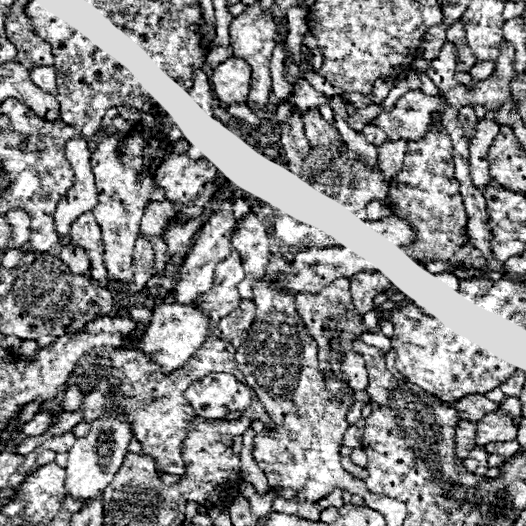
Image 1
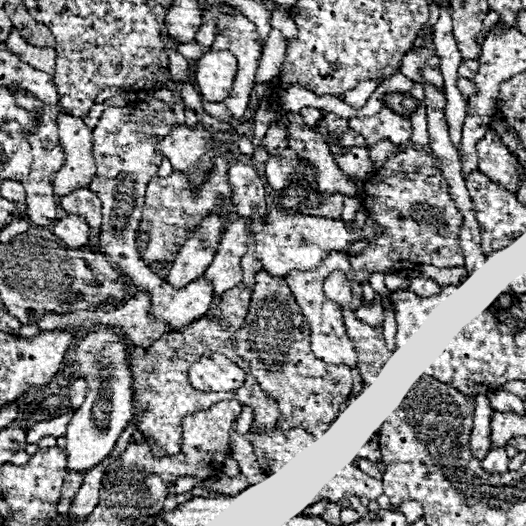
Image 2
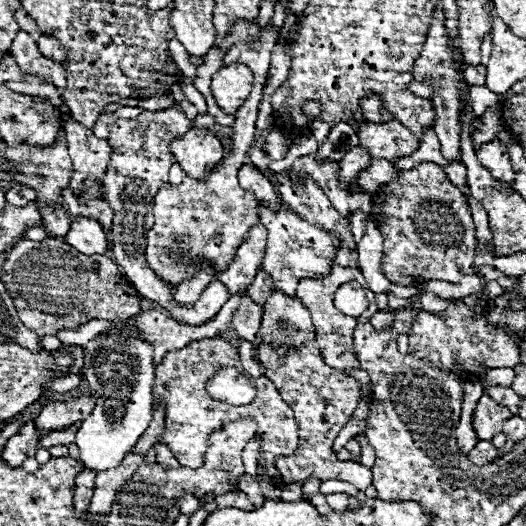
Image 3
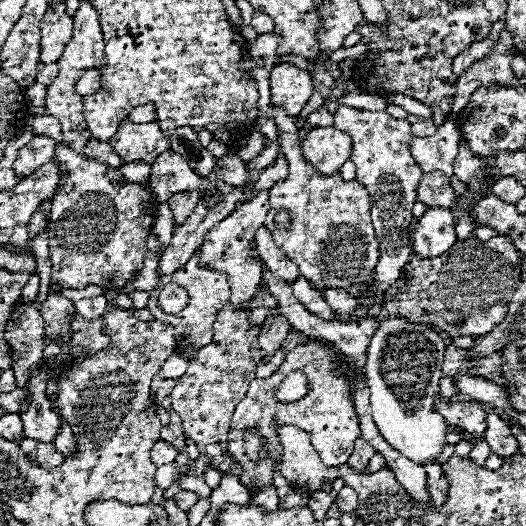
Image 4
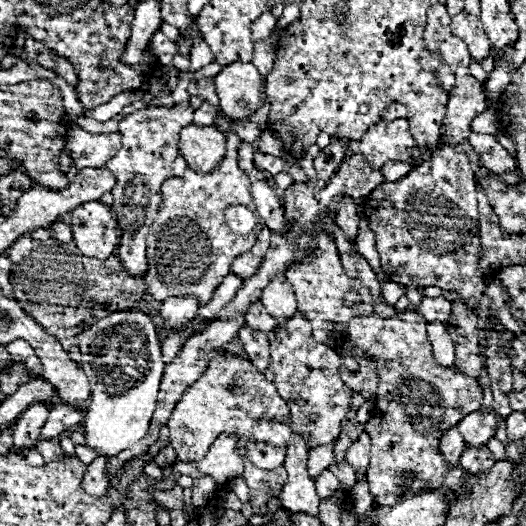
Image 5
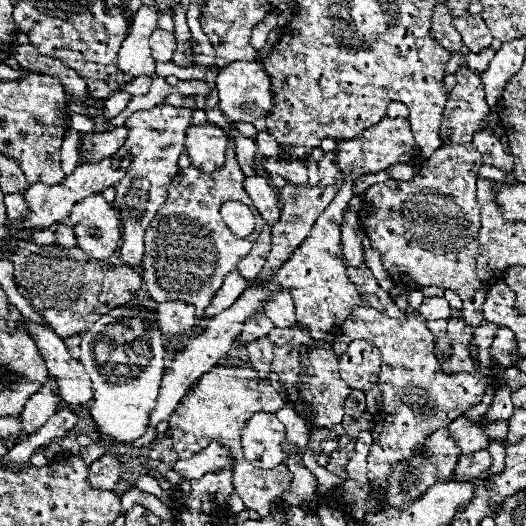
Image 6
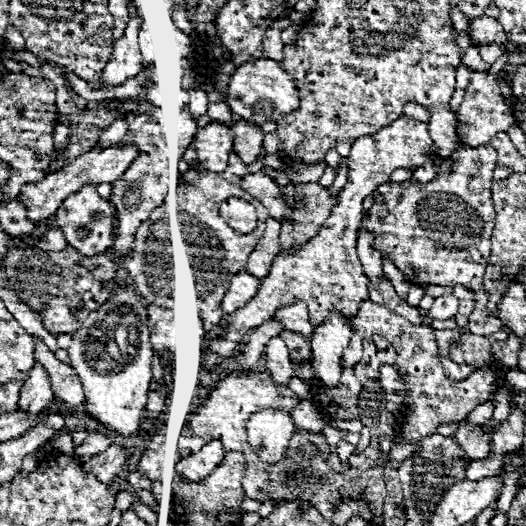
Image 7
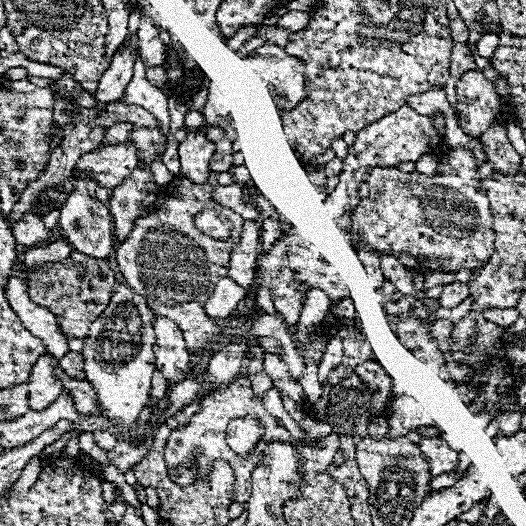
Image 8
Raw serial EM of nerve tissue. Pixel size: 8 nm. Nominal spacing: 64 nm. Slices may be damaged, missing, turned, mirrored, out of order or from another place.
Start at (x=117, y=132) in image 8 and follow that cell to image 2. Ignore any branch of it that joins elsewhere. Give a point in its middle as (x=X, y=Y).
(x=76, y=137)

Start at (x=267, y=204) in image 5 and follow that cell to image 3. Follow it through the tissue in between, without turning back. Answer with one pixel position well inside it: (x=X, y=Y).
(x=294, y=251)

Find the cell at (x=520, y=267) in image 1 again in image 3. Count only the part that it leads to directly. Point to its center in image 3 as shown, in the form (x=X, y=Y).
(x=517, y=265)

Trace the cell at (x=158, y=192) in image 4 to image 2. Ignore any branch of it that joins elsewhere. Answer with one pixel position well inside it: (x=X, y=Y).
(x=349, y=139)

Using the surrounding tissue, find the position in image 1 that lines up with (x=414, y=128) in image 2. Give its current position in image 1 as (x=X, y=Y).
(x=429, y=129)

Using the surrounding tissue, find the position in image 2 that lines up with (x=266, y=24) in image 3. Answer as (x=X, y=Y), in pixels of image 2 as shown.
(x=254, y=13)

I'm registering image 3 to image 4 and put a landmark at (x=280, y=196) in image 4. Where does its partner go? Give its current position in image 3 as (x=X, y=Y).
(x=245, y=196)

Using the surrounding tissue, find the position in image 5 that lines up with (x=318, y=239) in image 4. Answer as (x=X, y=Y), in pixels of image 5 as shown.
(x=207, y=239)

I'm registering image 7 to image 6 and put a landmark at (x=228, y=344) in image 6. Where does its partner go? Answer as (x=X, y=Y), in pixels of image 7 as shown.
(x=240, y=344)

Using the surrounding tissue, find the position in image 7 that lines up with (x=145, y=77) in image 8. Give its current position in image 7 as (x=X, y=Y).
(x=145, y=70)

